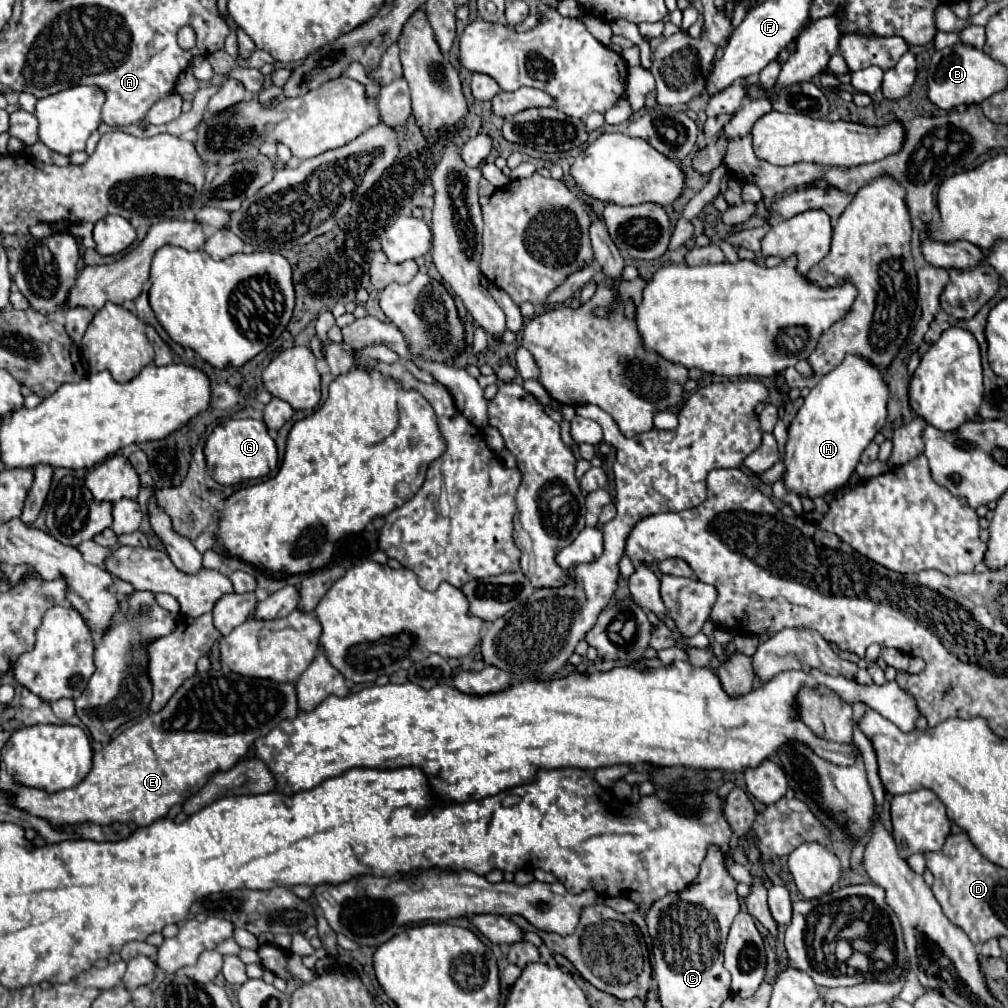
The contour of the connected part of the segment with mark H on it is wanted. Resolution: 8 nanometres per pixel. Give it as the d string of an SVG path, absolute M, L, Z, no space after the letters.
M845 356L845 360L833 372L821 376L817 386L811 388L809 396L803 400L803 406L799 408L797 416L789 426L789 440L785 444L783 454L785 472L781 476L785 482L785 490L807 498L823 498L831 492L841 490L855 472L861 452L885 424L887 396L889 390L887 384L883 382L881 372L873 364L867 364L867 360L861 360L857 356Z

